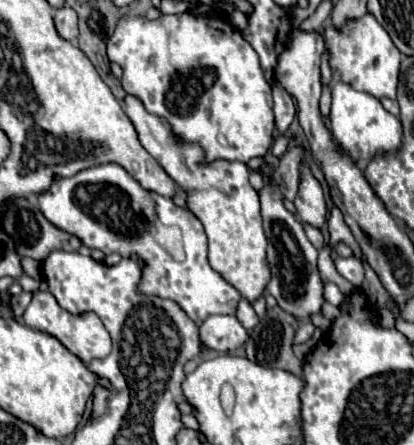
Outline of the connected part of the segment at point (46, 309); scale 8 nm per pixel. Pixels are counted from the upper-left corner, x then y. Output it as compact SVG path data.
M34 292L30 306L26 308L24 316L22 316L24 324L28 324L34 330L40 332L48 332L52 336L56 336L72 354L76 354L84 364L90 364L90 360L94 358L104 358L110 354L112 342L110 342L110 334L104 328L102 320L98 316L94 316L92 312L84 314L84 316L74 316L70 312L66 312L64 308L60 308L60 304L56 302L56 298L50 292Z

